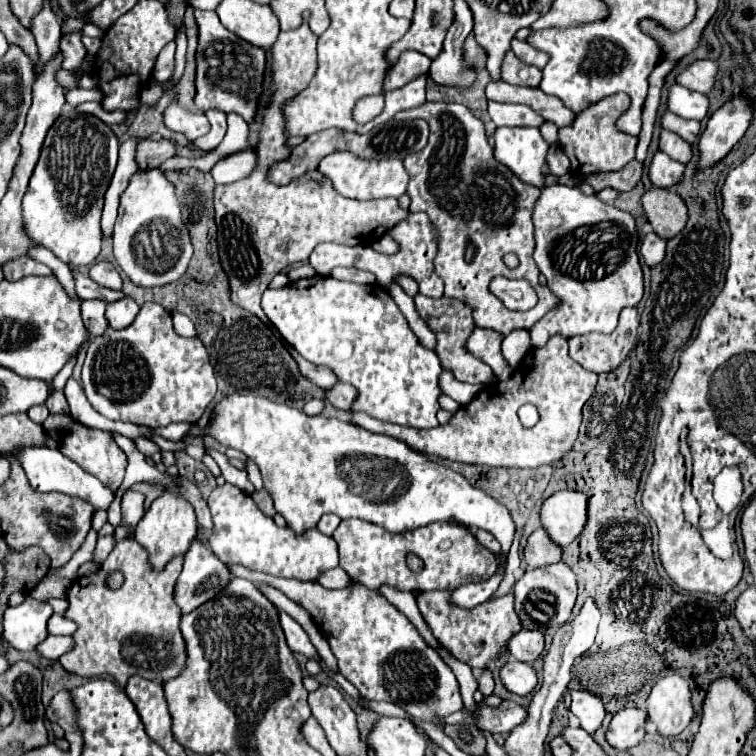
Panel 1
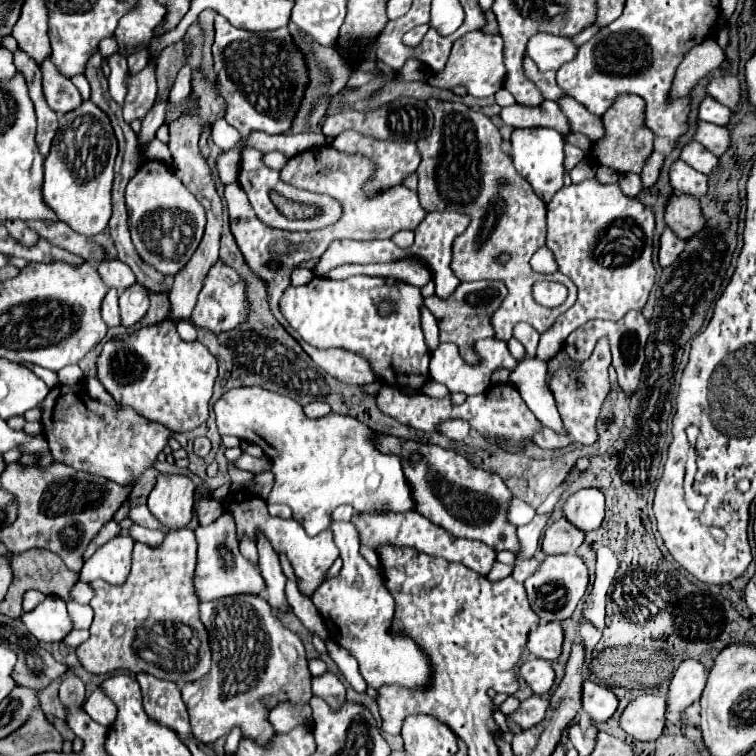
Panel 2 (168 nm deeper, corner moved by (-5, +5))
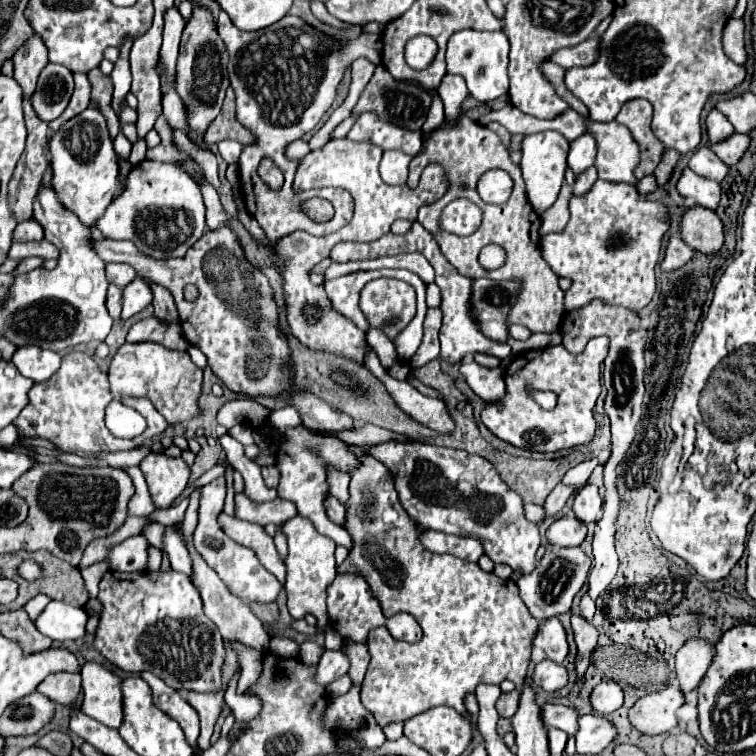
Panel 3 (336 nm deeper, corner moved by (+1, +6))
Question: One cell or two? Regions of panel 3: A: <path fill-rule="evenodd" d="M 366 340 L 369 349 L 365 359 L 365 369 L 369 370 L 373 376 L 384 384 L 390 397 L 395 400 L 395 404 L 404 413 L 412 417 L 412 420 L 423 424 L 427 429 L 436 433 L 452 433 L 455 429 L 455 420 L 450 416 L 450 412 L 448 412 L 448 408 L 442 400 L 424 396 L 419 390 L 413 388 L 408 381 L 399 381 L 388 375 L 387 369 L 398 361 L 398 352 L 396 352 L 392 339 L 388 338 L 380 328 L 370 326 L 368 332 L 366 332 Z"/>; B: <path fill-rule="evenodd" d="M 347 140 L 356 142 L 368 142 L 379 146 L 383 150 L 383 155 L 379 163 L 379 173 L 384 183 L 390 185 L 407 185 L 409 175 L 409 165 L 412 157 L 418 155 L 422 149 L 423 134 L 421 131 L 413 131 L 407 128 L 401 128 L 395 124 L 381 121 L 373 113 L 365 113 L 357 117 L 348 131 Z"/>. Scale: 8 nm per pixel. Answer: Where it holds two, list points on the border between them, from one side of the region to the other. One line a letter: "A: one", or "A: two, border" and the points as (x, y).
A: two, border (369, 347), (374, 351), (378, 361), (386, 370)
B: two, border (383, 151), (396, 149), (412, 156)

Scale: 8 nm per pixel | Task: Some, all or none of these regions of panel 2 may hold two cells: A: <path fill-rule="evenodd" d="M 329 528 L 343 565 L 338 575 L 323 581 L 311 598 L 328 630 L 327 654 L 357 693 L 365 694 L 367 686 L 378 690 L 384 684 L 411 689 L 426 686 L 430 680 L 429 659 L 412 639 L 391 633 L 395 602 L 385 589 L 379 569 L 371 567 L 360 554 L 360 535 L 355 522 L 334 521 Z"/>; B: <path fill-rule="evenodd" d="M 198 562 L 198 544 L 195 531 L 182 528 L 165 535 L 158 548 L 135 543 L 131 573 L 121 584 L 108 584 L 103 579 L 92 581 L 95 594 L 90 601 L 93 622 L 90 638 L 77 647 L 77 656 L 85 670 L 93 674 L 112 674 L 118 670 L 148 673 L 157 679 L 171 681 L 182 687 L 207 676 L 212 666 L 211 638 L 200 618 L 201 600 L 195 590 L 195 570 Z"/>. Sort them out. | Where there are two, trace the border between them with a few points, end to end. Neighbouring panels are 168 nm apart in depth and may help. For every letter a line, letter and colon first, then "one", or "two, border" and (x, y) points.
A: two, border (329, 638), (335, 640), (355, 659), (359, 673), (367, 685)
B: one

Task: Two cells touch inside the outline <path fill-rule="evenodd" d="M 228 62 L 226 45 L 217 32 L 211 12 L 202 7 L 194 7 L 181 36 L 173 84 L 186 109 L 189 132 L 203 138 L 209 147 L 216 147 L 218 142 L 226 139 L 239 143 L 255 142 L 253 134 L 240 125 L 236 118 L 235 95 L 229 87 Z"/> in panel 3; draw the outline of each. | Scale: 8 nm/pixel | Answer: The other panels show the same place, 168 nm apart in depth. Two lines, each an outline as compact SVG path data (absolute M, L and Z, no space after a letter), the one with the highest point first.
M194 7L190 21L181 36L177 72L173 78L178 97L186 109L189 132L203 138L212 121L219 115L229 87L226 45L217 32L213 16L208 9Z
M231 87L227 88L221 112L212 121L204 133L203 140L209 147L216 147L226 139L239 143L254 143L255 138L247 128L240 125L235 115L235 95Z

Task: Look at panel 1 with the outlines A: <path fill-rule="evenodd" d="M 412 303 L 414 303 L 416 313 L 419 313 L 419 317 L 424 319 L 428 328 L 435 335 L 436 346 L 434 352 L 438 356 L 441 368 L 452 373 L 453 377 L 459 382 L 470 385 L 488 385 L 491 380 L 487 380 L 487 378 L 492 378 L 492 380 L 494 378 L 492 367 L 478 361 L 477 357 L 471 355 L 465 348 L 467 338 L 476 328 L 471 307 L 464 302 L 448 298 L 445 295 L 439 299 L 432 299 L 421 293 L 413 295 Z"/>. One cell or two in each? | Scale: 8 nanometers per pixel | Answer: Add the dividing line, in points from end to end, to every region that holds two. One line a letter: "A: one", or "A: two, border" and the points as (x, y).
A: one

